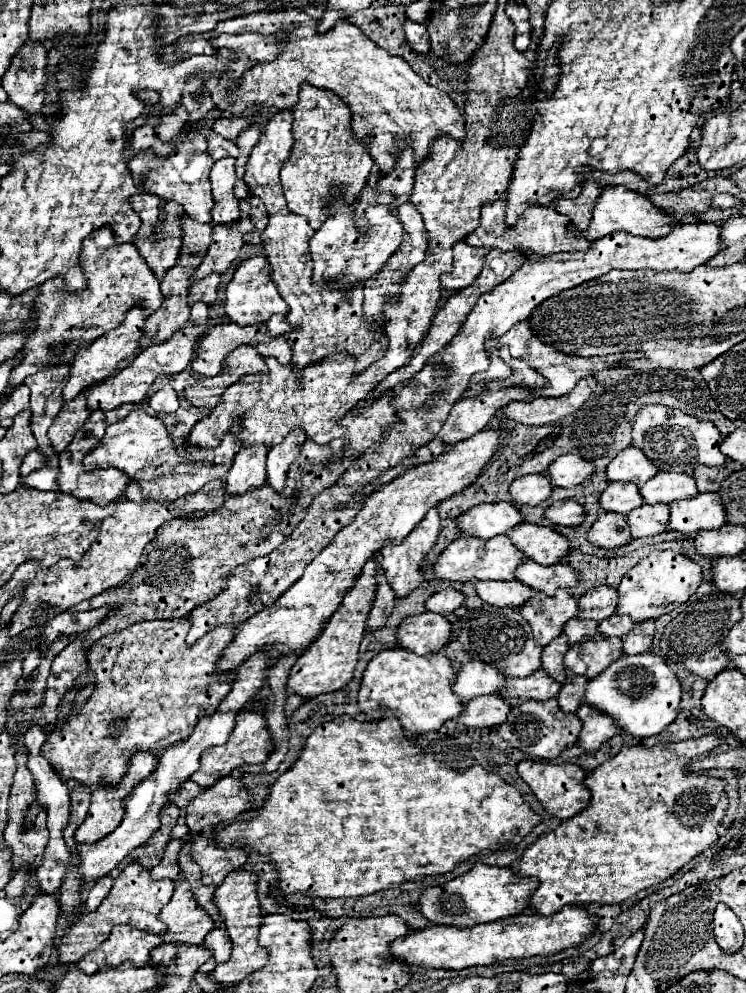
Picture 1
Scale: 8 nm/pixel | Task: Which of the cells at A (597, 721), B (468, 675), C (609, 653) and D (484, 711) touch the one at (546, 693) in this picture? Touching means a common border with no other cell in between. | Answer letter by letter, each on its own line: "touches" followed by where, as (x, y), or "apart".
A: apart
B: touches (503, 685)
C: apart
D: touches (506, 700)

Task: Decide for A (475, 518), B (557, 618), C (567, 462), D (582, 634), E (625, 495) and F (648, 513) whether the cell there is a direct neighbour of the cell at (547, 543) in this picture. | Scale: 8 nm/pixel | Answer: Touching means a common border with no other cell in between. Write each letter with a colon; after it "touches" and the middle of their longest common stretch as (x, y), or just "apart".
A: touches (514, 527)
B: apart
C: apart
D: apart
E: apart
F: apart

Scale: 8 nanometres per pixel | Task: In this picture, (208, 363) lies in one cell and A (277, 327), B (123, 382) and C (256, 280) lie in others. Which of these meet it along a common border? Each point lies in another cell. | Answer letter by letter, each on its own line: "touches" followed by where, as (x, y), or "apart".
A: touches (265, 332)
B: touches (197, 344)
C: touches (244, 325)

